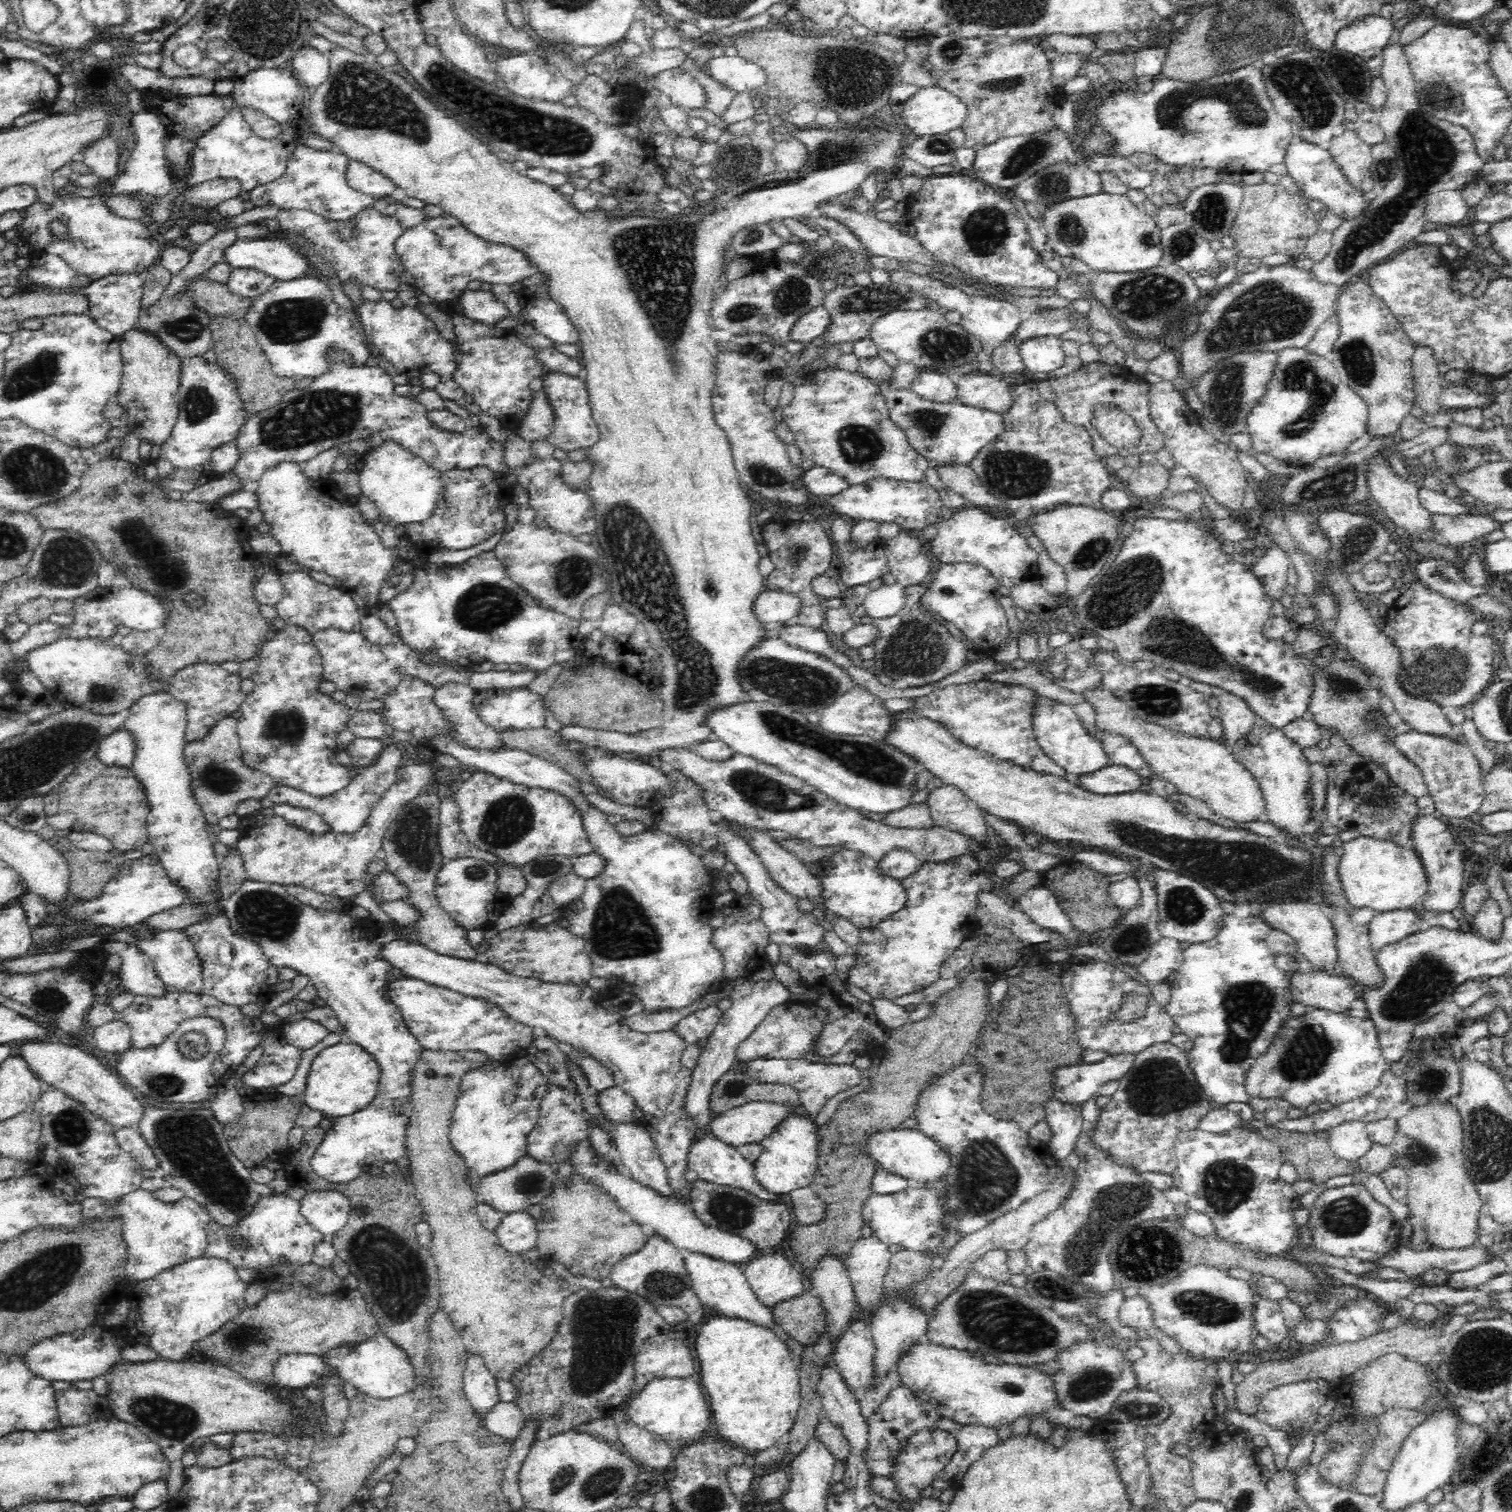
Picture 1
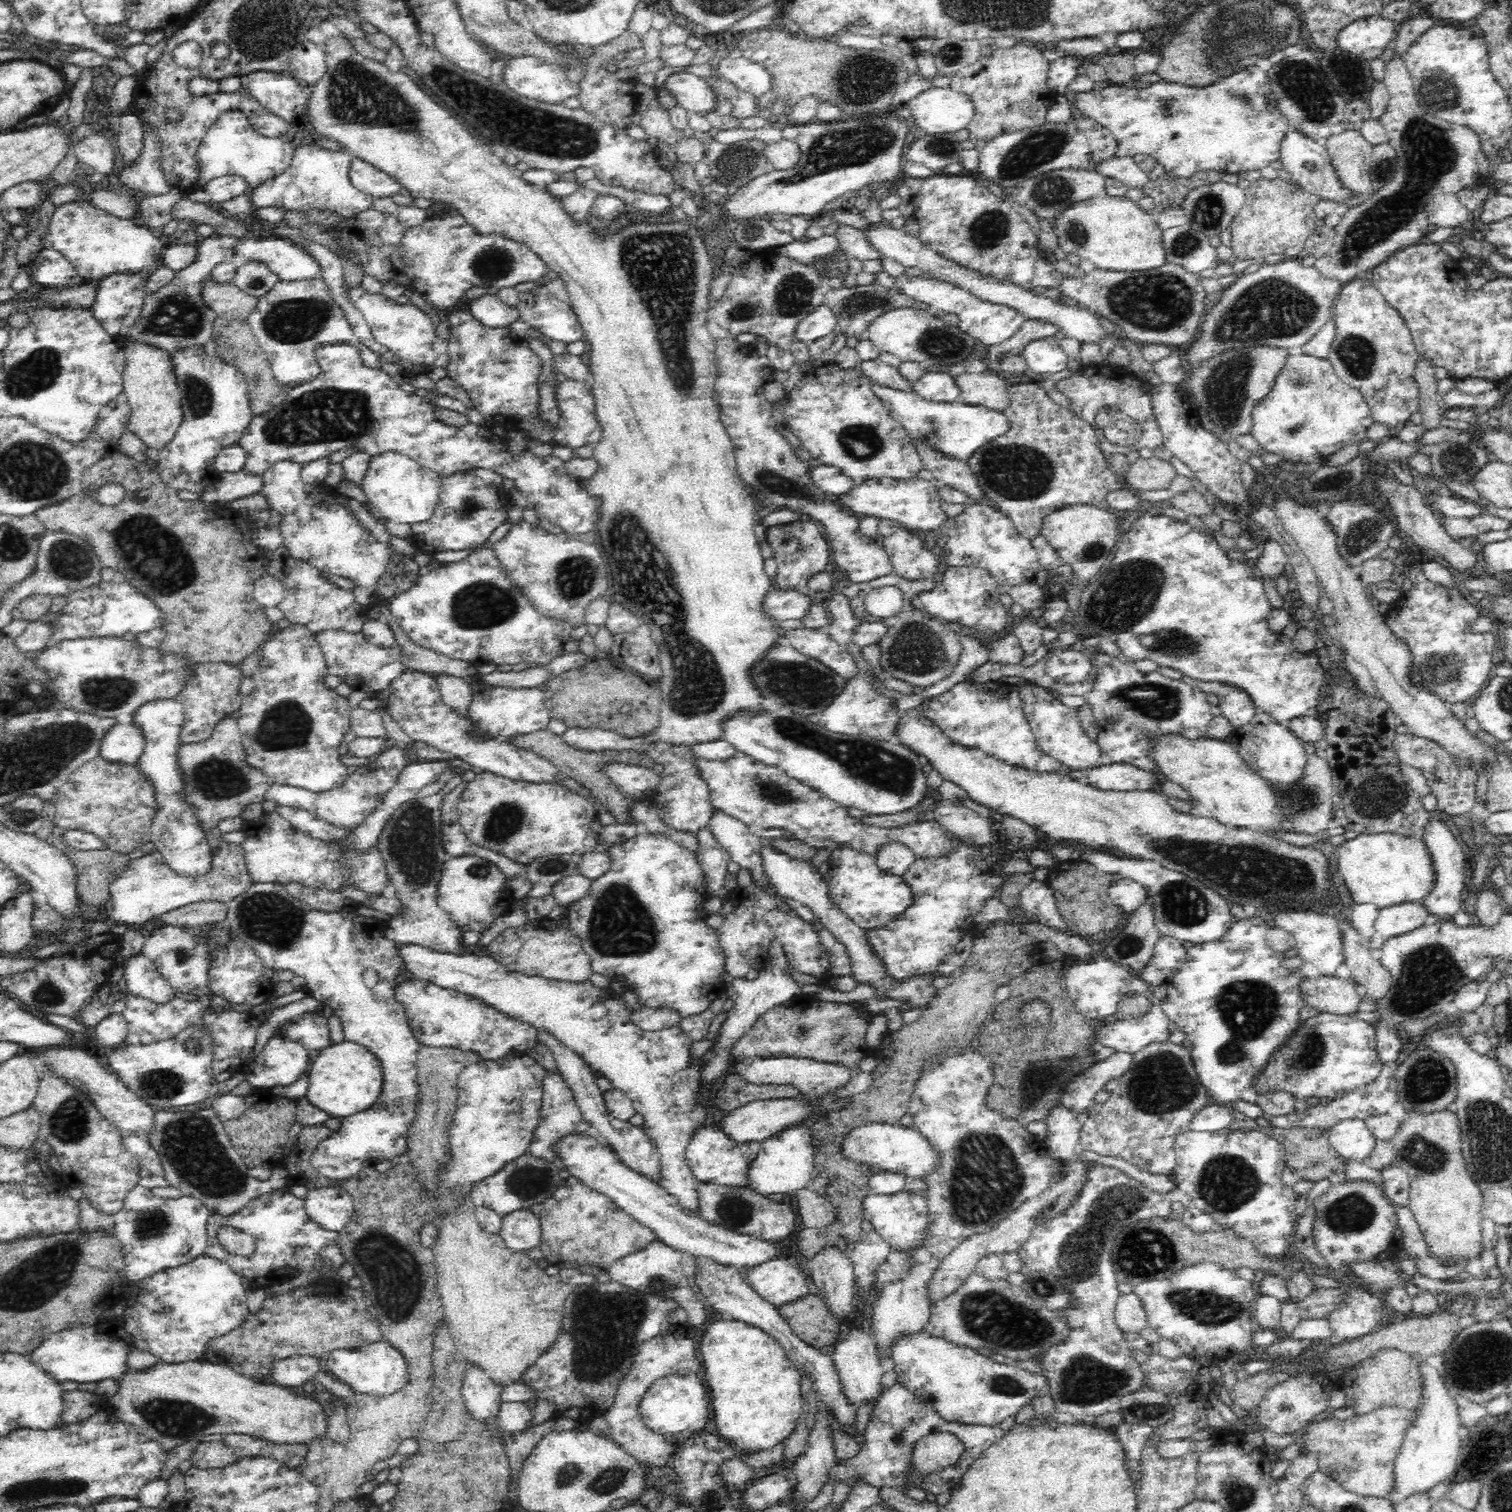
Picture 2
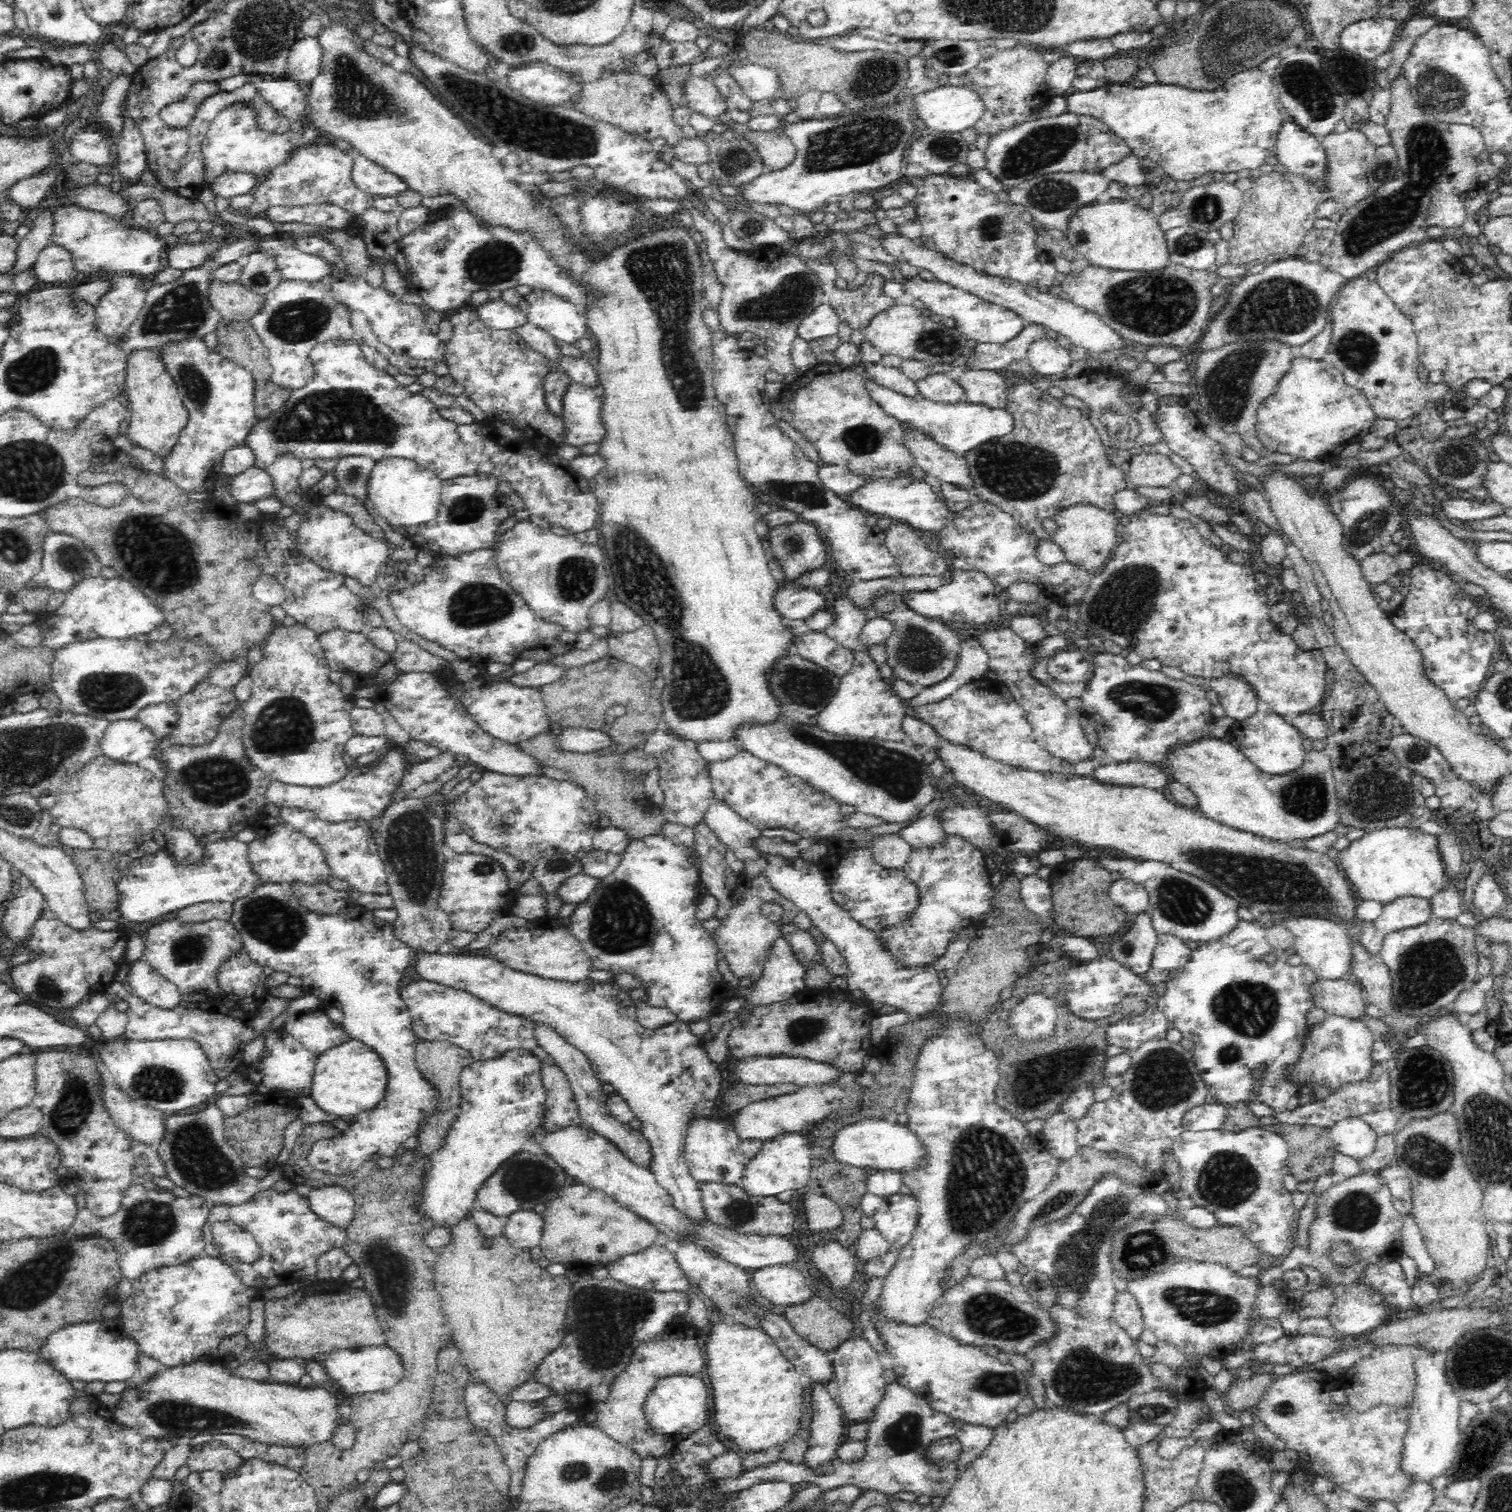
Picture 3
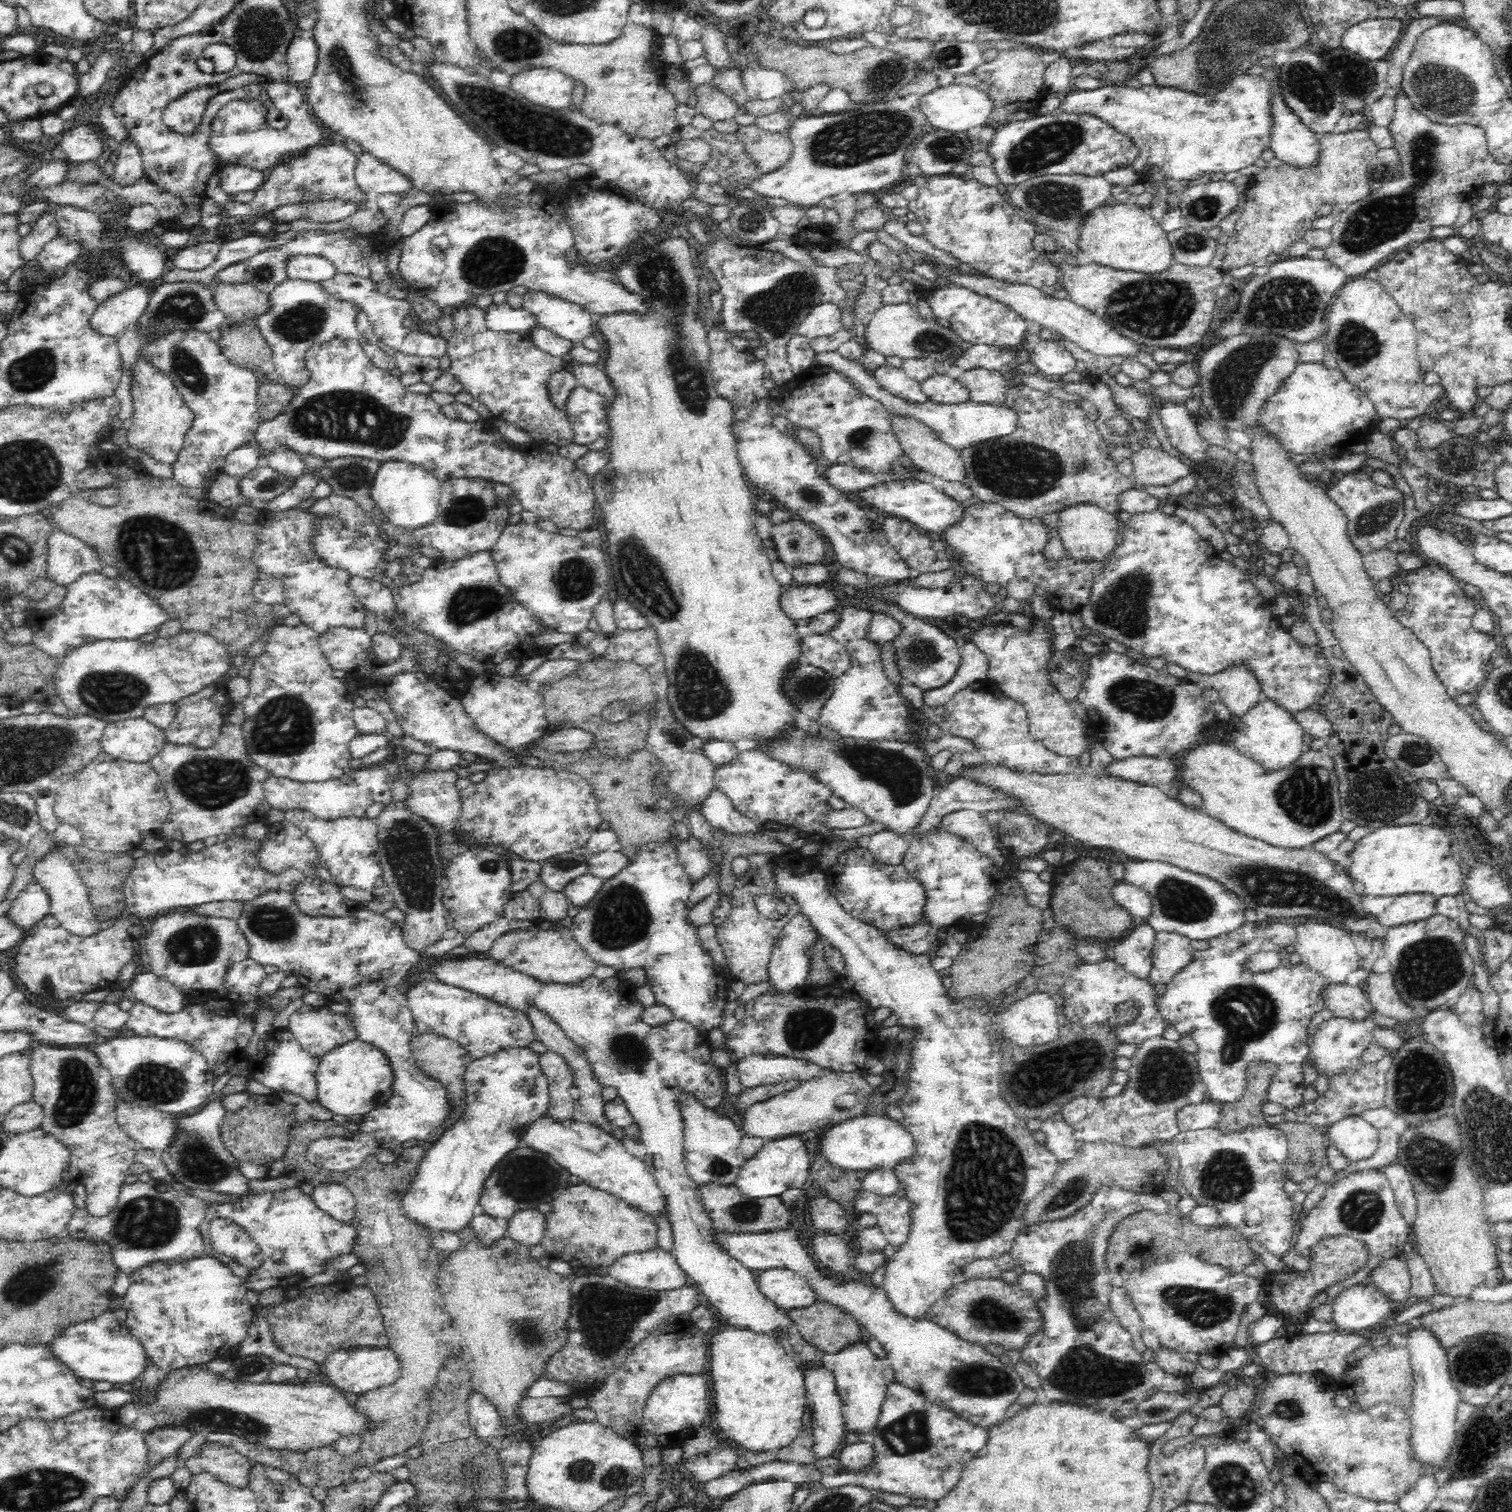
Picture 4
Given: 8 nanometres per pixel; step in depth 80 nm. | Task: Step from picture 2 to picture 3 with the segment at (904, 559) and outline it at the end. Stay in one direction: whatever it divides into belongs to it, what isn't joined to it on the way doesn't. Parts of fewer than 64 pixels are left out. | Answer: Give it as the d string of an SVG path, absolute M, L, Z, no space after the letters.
M892 519L886 528L885 543L894 553L904 576L940 576L951 572L951 566L944 552L931 550L920 538L918 529L904 521Z

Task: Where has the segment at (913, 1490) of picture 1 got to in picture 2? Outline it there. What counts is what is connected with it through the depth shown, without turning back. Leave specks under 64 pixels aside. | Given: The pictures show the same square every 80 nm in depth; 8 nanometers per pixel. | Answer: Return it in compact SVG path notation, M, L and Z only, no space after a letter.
M948 1432L925 1436L913 1453L914 1475L936 1472L956 1464L964 1450L962 1441Z

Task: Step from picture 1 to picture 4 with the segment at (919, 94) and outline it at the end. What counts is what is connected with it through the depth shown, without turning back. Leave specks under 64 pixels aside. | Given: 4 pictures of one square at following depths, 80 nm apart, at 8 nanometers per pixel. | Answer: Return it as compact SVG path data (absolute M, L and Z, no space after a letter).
M952 82L948 86L938 87L926 96L922 96L920 108L933 128L950 132L967 130L977 132L980 127L988 124L990 114L994 110L994 99L990 97L990 93L979 90L976 86Z

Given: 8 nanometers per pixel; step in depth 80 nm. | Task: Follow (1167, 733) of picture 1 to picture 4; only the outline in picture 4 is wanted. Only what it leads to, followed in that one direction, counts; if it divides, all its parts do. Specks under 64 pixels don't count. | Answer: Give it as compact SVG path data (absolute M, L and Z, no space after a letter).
M1216 739L1192 748L1182 756L1181 764L1179 781L1202 795L1204 804L1200 811L1222 821L1227 828L1262 843L1286 849L1312 848L1316 842L1339 832L1345 819L1341 809L1338 775L1327 749L1305 749L1293 763L1271 771L1240 754L1225 740Z

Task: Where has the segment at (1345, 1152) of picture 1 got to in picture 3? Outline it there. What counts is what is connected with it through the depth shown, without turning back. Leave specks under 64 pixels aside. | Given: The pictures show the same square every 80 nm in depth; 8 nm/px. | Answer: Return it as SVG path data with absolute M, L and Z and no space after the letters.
M1347 1117L1329 1128L1329 1137L1333 1150L1361 1161L1374 1152L1379 1136L1378 1132L1361 1118Z

